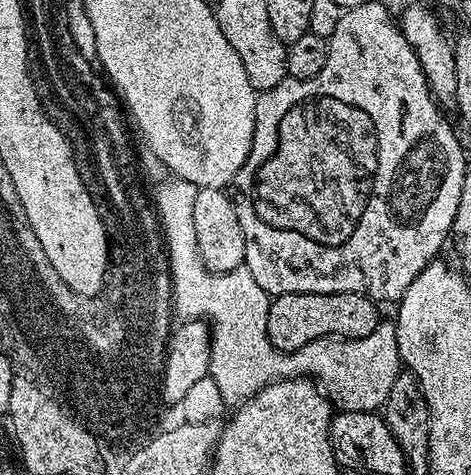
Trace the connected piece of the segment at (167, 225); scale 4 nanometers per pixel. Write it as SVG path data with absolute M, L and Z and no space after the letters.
M168 177L168 180L162 182L156 189L156 193L152 195L154 202L155 212L161 226L161 234L165 242L165 251L168 256L170 277L172 281L172 299L173 310L181 318L203 318L210 324L210 330L212 332L212 352L210 353L210 365L208 366L208 374L212 376L214 385L218 385L218 393L222 393L222 397L232 405L239 404L241 401L249 399L252 395L256 395L261 388L265 387L267 383L275 383L277 379L290 379L293 377L311 377L322 388L325 396L339 410L342 411L371 411L373 413L379 412L384 406L386 397L390 397L390 388L394 385L394 381L399 377L402 370L402 360L398 353L398 341L396 340L396 328L391 322L381 321L379 325L374 329L374 333L370 333L370 337L362 337L361 339L337 339L335 337L329 337L326 339L315 339L310 341L306 345L302 345L302 349L297 351L289 351L287 353L280 351L278 348L272 346L270 337L266 333L266 317L268 316L268 305L270 302L270 296L264 292L262 285L258 285L258 281L254 280L251 276L248 267L239 266L235 269L227 271L224 274L214 274L212 271L207 270L204 262L200 259L200 255L197 253L197 237L194 230L194 202L197 196L199 188L192 182L186 182L184 179L177 179L175 177Z

